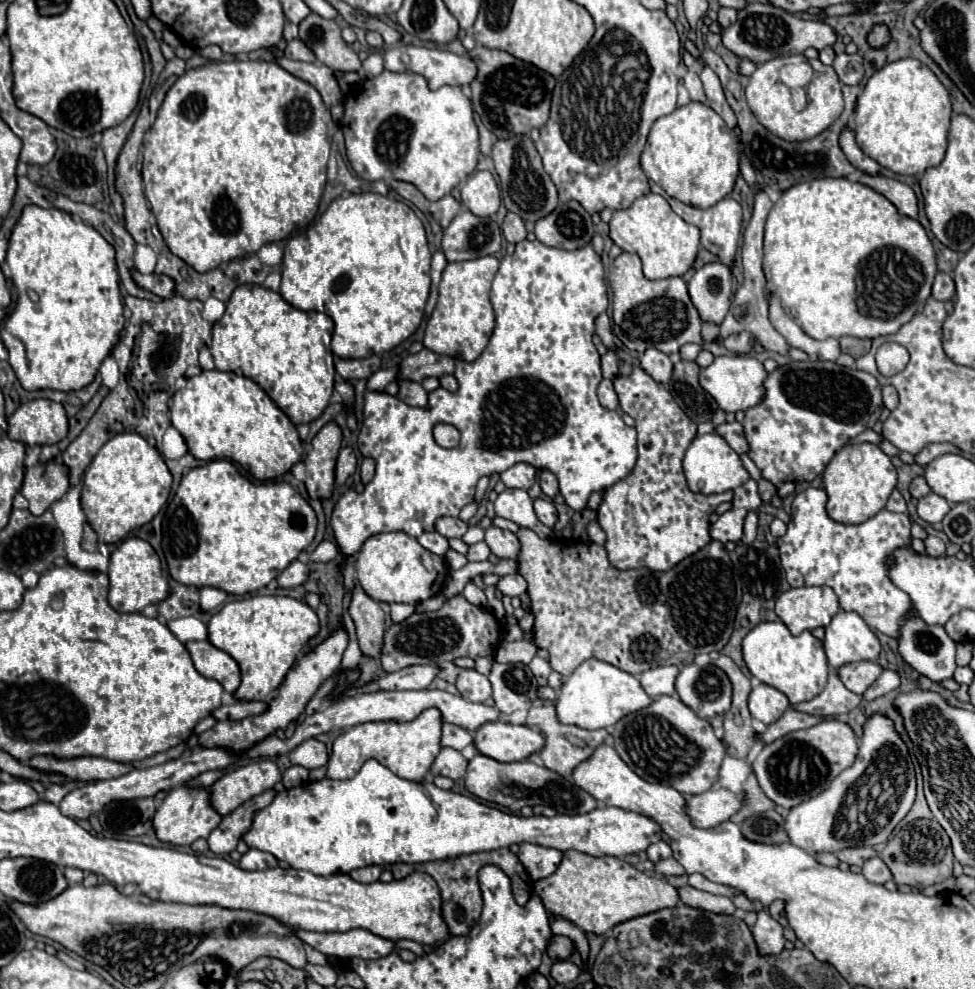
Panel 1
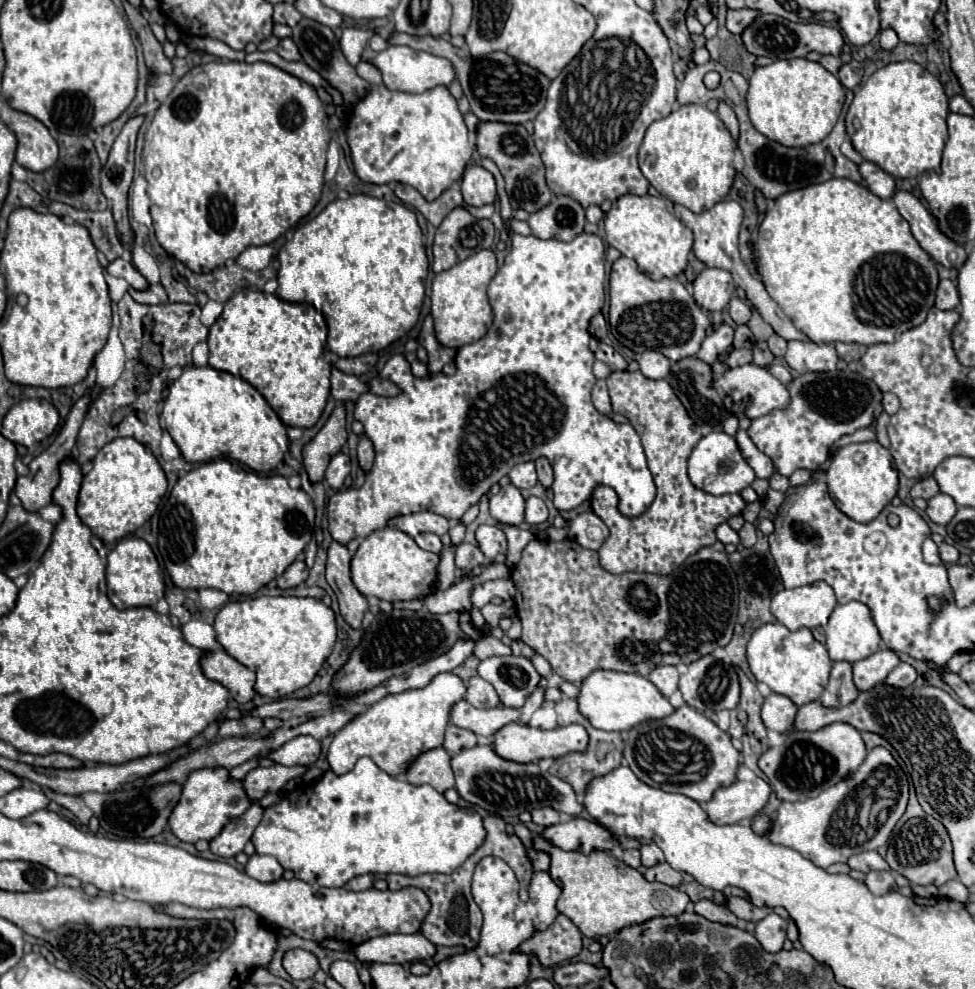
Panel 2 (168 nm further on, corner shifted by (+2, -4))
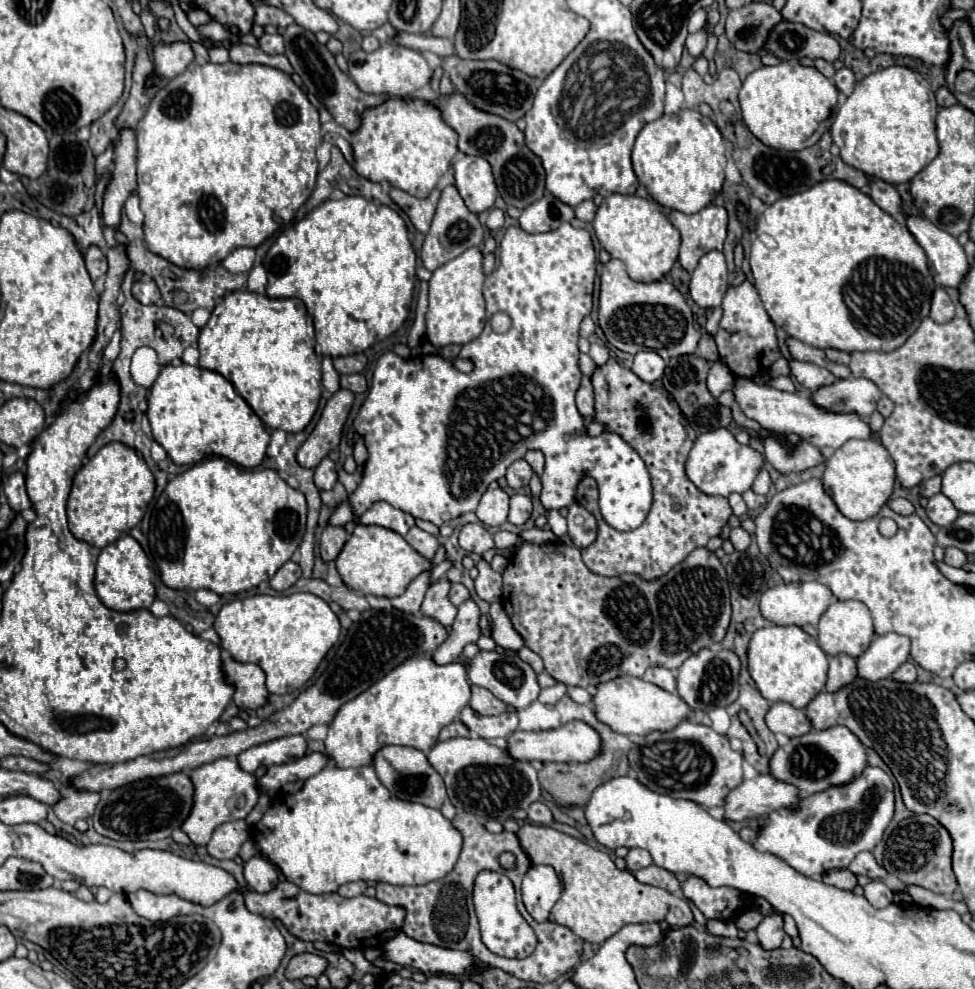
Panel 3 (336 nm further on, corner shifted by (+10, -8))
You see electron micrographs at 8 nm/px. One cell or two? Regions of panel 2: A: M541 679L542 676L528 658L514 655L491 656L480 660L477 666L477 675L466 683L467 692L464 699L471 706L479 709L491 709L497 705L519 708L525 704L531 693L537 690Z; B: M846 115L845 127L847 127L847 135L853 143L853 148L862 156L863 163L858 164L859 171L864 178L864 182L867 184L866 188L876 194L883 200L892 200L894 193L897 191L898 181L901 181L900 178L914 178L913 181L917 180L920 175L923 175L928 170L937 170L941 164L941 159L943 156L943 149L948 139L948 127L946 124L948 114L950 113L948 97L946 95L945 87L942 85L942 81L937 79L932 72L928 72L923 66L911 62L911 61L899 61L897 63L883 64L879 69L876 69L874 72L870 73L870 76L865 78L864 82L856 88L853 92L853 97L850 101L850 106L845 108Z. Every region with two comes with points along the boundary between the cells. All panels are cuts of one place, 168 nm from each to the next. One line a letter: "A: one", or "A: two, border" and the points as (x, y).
A: two, border (477, 675), (486, 679), (492, 685), (498, 695), (500, 704)
B: two, border (865, 161), (868, 160), (876, 163), (897, 181)

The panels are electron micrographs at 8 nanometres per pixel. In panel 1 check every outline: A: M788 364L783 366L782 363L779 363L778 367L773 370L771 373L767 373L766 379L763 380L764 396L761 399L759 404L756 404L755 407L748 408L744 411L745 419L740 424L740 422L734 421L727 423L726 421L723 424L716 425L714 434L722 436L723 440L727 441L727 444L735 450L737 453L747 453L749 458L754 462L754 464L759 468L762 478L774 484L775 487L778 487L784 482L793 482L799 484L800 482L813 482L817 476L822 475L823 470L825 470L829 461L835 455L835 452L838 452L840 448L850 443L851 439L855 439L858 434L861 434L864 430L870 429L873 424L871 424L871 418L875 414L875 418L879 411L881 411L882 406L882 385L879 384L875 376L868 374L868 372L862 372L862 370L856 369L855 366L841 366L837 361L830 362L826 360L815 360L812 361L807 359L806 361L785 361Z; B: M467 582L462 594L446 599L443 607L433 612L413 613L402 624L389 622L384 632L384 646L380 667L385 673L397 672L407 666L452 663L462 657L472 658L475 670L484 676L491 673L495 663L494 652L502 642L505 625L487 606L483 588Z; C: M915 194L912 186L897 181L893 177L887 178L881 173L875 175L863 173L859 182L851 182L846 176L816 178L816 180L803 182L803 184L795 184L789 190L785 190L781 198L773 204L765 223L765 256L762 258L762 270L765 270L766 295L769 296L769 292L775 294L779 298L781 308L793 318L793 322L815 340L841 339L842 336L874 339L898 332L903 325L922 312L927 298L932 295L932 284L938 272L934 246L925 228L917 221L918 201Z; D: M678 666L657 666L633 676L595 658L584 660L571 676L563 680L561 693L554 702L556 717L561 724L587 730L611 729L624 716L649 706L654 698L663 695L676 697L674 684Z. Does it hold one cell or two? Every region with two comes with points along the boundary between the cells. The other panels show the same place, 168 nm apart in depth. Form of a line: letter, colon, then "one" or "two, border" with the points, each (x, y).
A: two, border (742, 423), (744, 438), (747, 452)
B: two, border (461, 595), (475, 605), (485, 607)
C: two, border (859, 182), (872, 187), (884, 195), (900, 213), (916, 219)
D: two, border (636, 676), (640, 686), (651, 699)

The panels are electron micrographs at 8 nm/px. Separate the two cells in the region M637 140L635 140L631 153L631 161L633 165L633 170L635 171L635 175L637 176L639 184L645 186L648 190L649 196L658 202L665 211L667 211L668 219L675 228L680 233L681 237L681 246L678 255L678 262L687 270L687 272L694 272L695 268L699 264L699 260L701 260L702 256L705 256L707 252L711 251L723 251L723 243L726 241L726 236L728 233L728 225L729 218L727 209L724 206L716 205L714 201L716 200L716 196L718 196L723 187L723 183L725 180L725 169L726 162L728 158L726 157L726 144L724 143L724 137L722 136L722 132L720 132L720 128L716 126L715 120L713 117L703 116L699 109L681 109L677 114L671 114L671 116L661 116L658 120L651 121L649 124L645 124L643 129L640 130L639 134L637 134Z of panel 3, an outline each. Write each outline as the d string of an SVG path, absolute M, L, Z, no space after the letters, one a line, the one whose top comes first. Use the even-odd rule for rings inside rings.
M681 109L677 114L665 114L658 120L645 124L636 139L631 153L635 175L639 184L648 190L649 196L665 211L675 210L690 215L714 203L723 187L728 158L724 137L713 117L703 116L699 109Z
M712 203L690 215L667 210L667 215L669 222L680 233L678 262L687 272L694 272L699 260L707 252L723 251L729 225L727 209L724 206Z

